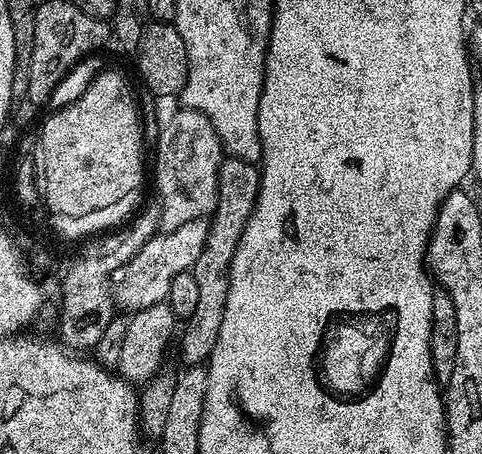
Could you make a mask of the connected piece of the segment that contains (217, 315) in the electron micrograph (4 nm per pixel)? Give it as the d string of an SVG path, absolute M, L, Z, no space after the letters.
M238 156L222 159L221 167L217 169L217 205L213 215L208 217L209 229L207 240L203 242L203 252L191 269L196 285L199 286L199 302L196 303L195 312L184 321L185 329L182 332L180 329L179 332L182 365L204 365L215 350L219 326L223 326L223 310L227 306L229 267L239 246L239 238L243 234L247 218L251 216L260 185L261 173L254 161L240 160Z

